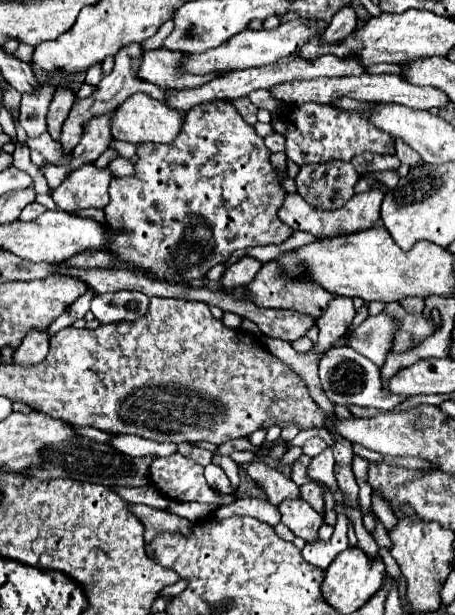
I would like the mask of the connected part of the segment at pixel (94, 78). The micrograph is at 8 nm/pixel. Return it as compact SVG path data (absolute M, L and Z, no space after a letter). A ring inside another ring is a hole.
M97 62L97 64L93 64L93 66L87 70L85 82L87 82L87 84L97 86L97 84L101 82L101 78L103 78L103 66L101 66L101 62Z

